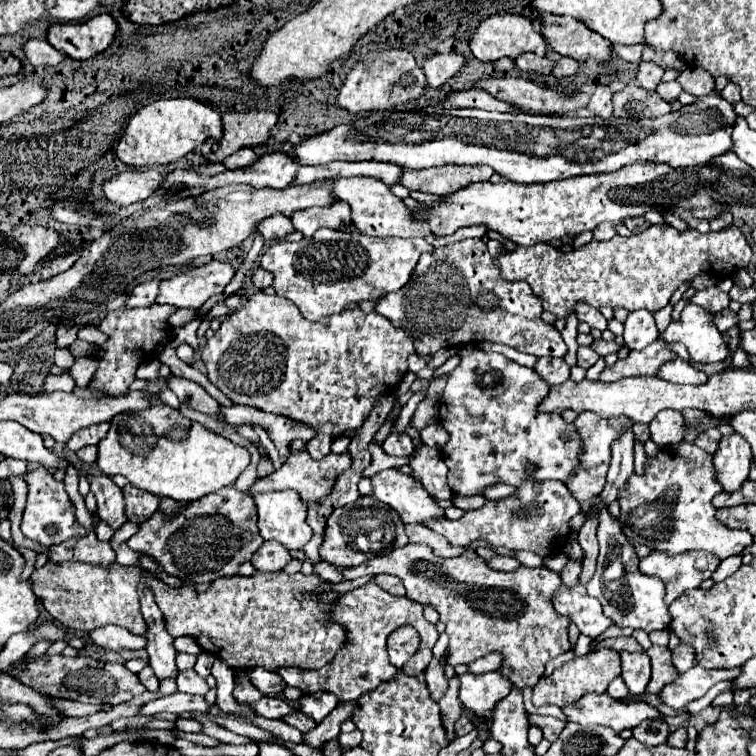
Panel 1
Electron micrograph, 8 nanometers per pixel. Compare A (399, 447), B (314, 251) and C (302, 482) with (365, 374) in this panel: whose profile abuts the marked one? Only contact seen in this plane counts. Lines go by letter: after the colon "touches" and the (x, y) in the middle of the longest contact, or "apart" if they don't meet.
A: apart
B: touches (301, 312)
C: touches (316, 458)

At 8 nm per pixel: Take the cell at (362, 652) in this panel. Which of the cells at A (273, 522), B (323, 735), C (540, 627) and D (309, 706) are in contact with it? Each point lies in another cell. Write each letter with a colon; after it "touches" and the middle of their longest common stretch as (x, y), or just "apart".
A: apart
B: touches (348, 700)
C: touches (414, 600)
D: touches (324, 691)

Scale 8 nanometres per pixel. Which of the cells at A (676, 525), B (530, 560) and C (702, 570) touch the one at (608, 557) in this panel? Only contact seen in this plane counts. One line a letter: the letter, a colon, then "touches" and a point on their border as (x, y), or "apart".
A: touches (621, 530)
B: apart
C: touches (654, 576)

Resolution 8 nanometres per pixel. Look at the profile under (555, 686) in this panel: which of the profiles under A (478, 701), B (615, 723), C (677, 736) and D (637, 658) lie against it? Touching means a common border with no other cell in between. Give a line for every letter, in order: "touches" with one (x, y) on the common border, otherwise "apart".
A: apart
B: touches (582, 696)
C: apart
D: touches (620, 663)

